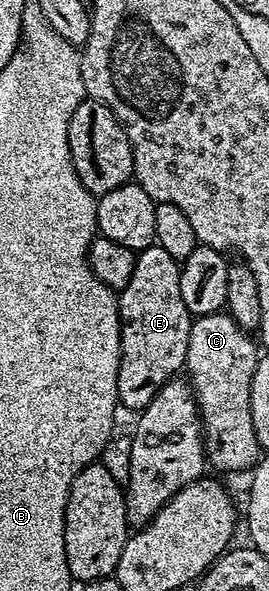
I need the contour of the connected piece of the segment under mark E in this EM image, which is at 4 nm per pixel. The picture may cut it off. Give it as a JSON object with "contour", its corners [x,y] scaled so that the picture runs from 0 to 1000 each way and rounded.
{"contour":[[[576,411],[513,428],[476,486],[435,497],[454,599],[431,655],[439,682],[457,694],[543,692],[595,655],[680,629],[714,538],[669,501],[673,464],[669,445]]]}

